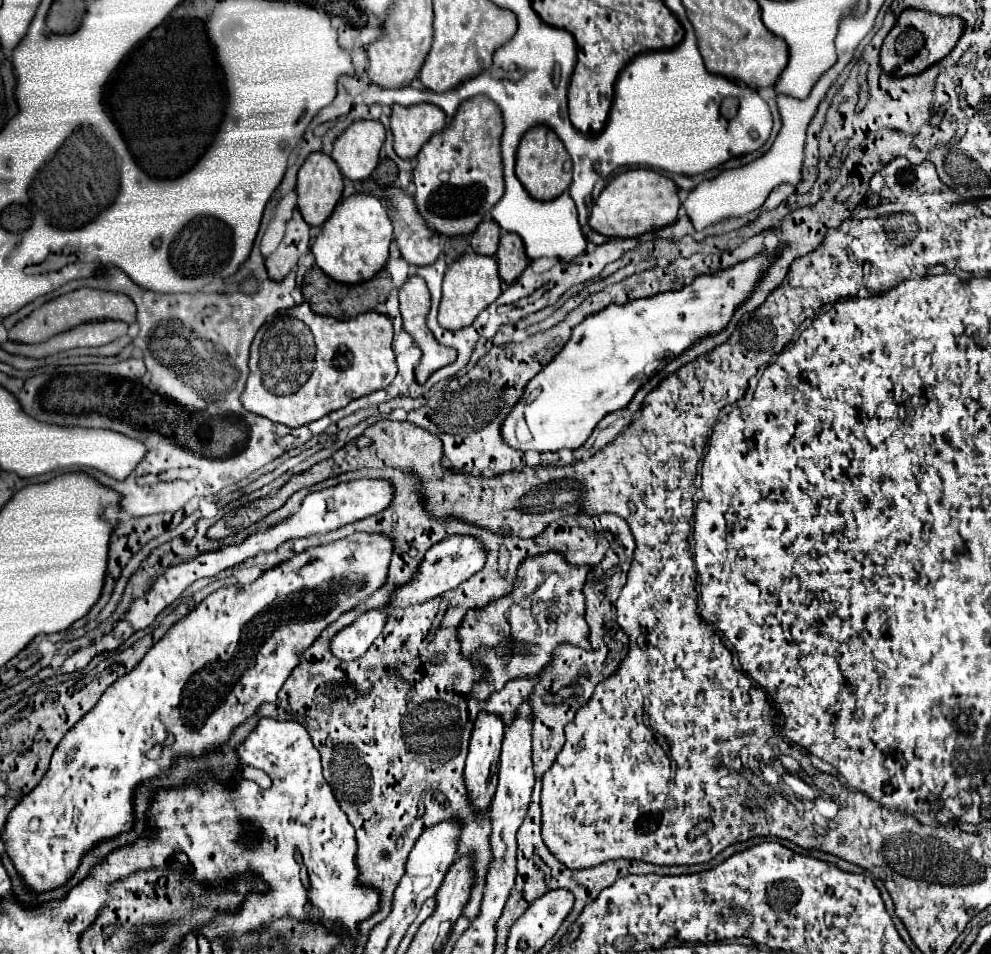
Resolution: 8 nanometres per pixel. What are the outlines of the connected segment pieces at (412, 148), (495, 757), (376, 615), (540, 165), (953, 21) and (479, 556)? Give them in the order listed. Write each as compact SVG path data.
M433 104L393 106L391 130L395 136L395 152L403 160L411 160L419 154L423 144L445 128L445 114Z
M479 712L473 734L471 734L471 744L469 744L469 756L467 756L467 766L465 766L465 782L467 790L471 794L471 802L477 806L479 812L487 810L491 804L491 798L497 788L497 770L499 770L499 752L501 752L501 742L503 742L503 720L499 714L489 714L489 712Z
M367 610L355 624L343 628L333 640L331 650L339 660L351 662L367 652L387 622L387 610Z
M535 126L531 128L517 150L517 178L523 184L523 188L529 192L531 198L535 200L553 200L559 194L563 194L569 184L571 184L571 174L563 170L563 164L569 160L569 154L563 146L563 142L559 140L559 136L547 128L547 126Z
M905 10L895 28L889 32L889 36L883 42L881 48L881 66L893 76L907 76L907 74L919 74L931 64L943 60L957 40L961 38L965 30L965 22L959 16L939 16L933 12L923 12L923 10Z
M447 536L445 540L437 542L435 546L431 546L431 550L427 552L425 560L419 566L419 574L415 574L415 578L407 584L395 590L391 606L413 606L419 602L427 602L431 598L441 596L443 592L449 592L453 588L457 588L461 582L465 582L467 578L471 578L475 572L479 572L485 566L487 560L487 550L485 546L473 538L473 536Z

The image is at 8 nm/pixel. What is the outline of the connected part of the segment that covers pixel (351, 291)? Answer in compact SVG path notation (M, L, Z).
M313 266L305 274L301 290L303 290L303 296L305 296L305 300L309 302L309 306L311 306L311 310L315 314L333 316L337 320L347 320L347 318L359 316L363 312L375 310L377 304L387 300L387 296L393 290L393 286L391 286L391 274L387 270L381 270L375 278L371 278L367 282L361 282L361 284L341 284L341 282L335 282L329 276L325 276L317 266Z

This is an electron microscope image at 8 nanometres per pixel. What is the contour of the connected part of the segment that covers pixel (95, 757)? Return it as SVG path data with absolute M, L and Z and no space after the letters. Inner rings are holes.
M357 532L337 542L311 546L279 566L265 570L251 584L223 586L211 592L185 618L177 620L167 634L151 646L145 658L129 674L119 678L115 686L109 686L97 706L63 736L39 786L11 812L3 842L25 884L37 894L63 886L91 846L131 830L135 784L167 772L175 754L201 756L207 748L221 746L231 736L233 728L255 714L261 704L275 702L283 682L315 638L341 614L363 604L387 582L393 548L393 540L387 534L369 532ZM153 746L163 746L161 758L157 760L145 756ZM33 820L39 820L39 826L29 830Z

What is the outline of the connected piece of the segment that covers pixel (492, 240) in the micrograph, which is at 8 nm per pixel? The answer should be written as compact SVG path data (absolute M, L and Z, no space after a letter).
M485 218L479 228L471 234L469 242L475 254L483 254L483 256L495 256L497 246L499 246L499 238L501 238L501 228L495 220Z

